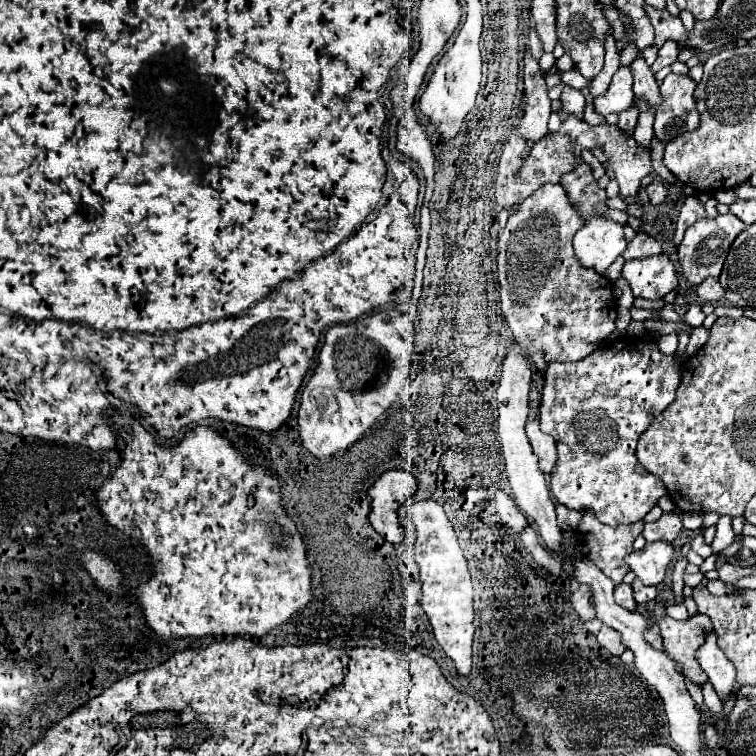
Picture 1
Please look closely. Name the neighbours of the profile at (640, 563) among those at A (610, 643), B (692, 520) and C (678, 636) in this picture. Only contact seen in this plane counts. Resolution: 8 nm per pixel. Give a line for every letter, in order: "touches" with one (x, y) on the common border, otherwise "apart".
A: apart
B: apart
C: apart

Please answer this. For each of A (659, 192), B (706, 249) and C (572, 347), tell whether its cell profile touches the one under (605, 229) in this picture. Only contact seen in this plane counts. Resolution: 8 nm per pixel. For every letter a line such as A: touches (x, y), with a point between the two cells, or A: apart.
A: apart
B: apart
C: touches (577, 258)

